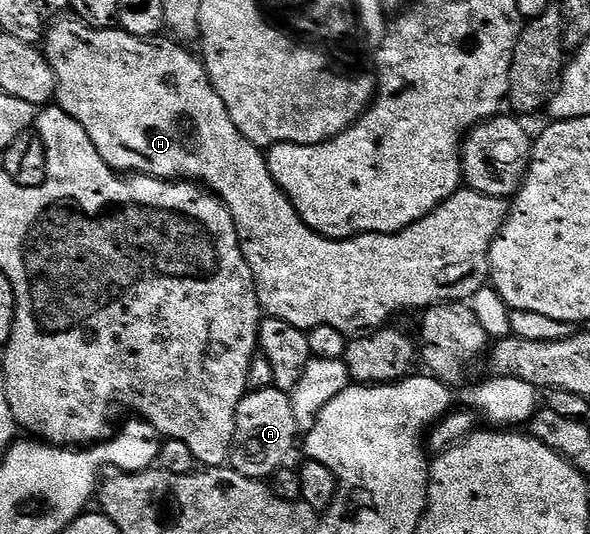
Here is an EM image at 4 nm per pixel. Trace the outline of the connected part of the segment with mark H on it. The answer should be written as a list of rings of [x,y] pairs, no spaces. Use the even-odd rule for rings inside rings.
[[[78,19],[63,21],[46,30],[45,52],[50,61],[55,78],[57,79],[57,105],[65,110],[73,119],[85,127],[89,139],[93,139],[93,147],[109,163],[109,167],[120,175],[138,175],[140,177],[156,177],[162,181],[190,181],[201,183],[202,188],[212,192],[224,205],[227,206],[229,215],[235,220],[235,226],[239,232],[239,242],[243,248],[245,259],[253,271],[255,286],[259,292],[259,308],[268,317],[285,319],[285,323],[293,323],[293,327],[310,331],[317,327],[333,327],[346,335],[362,335],[373,329],[382,329],[388,324],[390,317],[403,313],[406,309],[422,311],[430,305],[443,305],[447,301],[470,302],[477,295],[477,291],[488,288],[491,275],[491,248],[501,231],[501,227],[507,221],[509,205],[504,198],[490,197],[484,193],[478,193],[466,187],[460,188],[449,200],[438,205],[432,213],[425,215],[417,223],[405,227],[400,233],[362,233],[360,237],[353,237],[341,241],[334,241],[332,237],[323,237],[315,233],[301,219],[301,215],[293,207],[293,203],[283,193],[283,188],[273,179],[273,175],[267,170],[267,159],[264,150],[258,145],[249,143],[237,131],[225,103],[217,95],[213,83],[207,74],[207,68],[198,56],[190,53],[190,48],[184,47],[174,39],[144,39],[134,37],[118,27],[113,29],[94,29]]]

